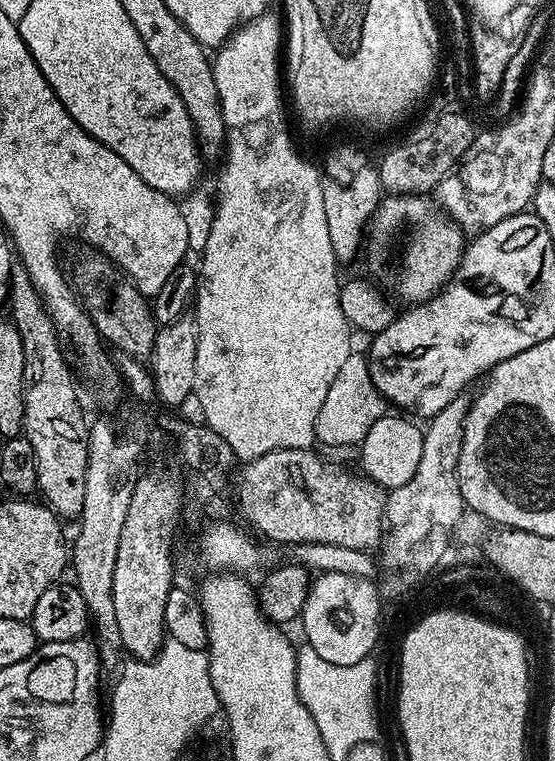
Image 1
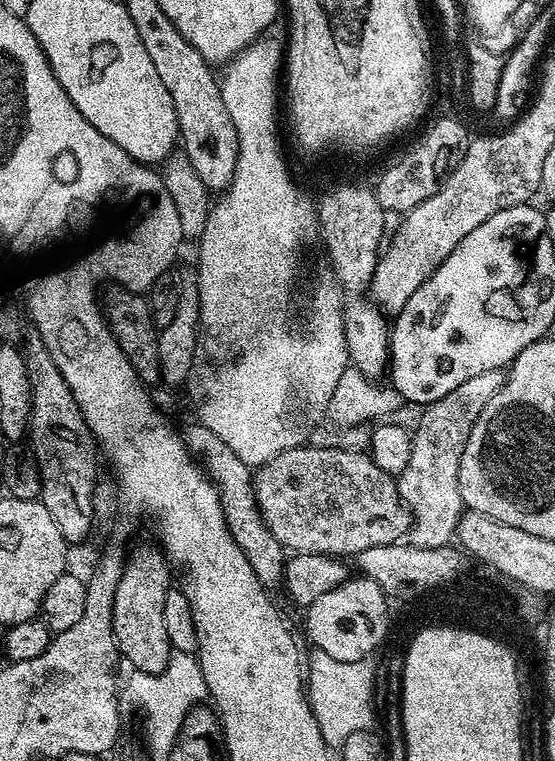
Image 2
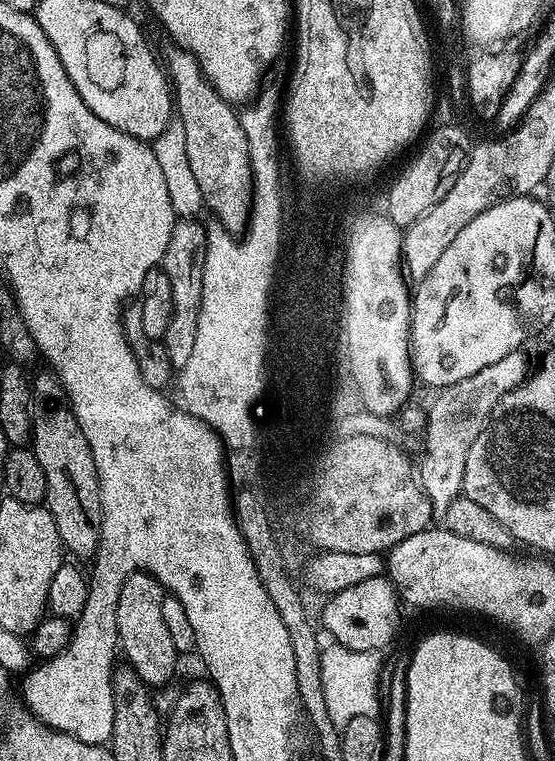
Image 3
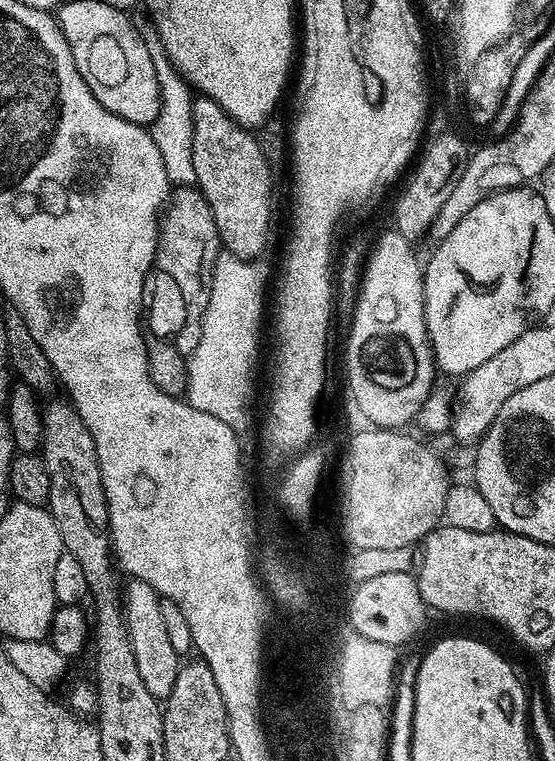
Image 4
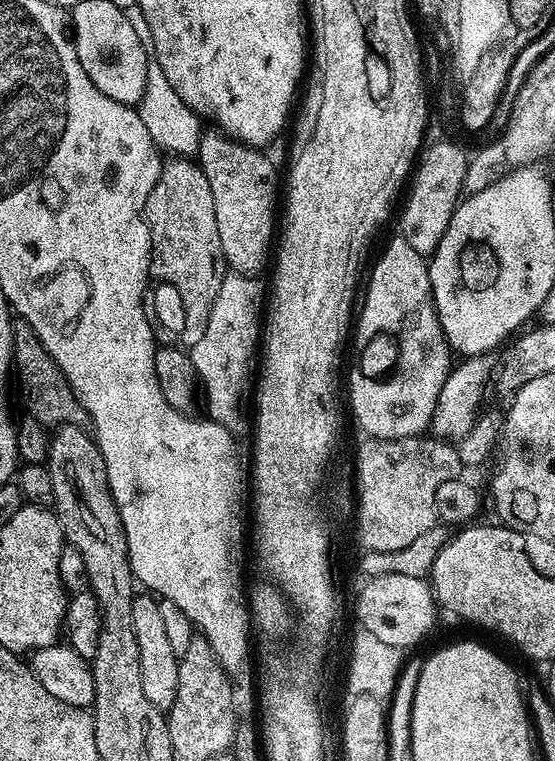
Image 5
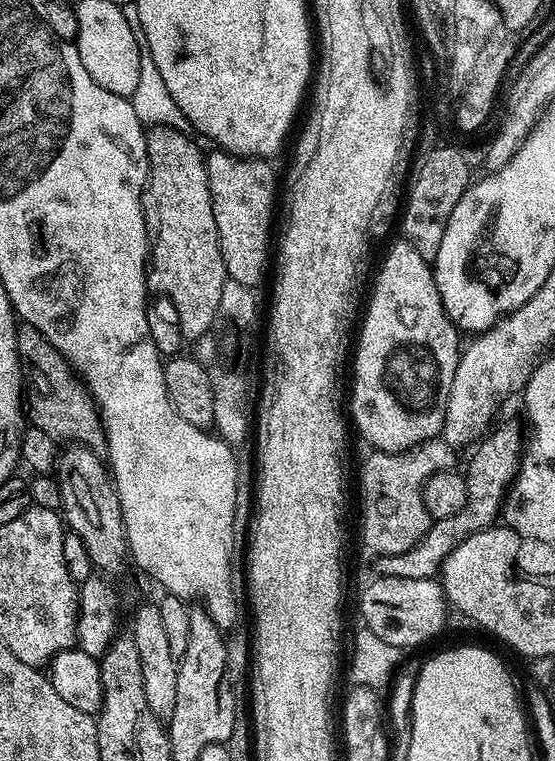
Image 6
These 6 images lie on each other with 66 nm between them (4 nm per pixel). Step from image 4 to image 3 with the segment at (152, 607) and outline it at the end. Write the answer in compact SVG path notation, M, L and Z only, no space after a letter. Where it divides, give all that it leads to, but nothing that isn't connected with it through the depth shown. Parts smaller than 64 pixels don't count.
M135 572L122 582L116 607L116 629L120 635L119 647L126 659L127 667L136 673L136 677L149 689L157 690L172 680L176 672L178 653L174 642L166 630L166 621L162 619L162 602L165 598L162 585L149 572Z

